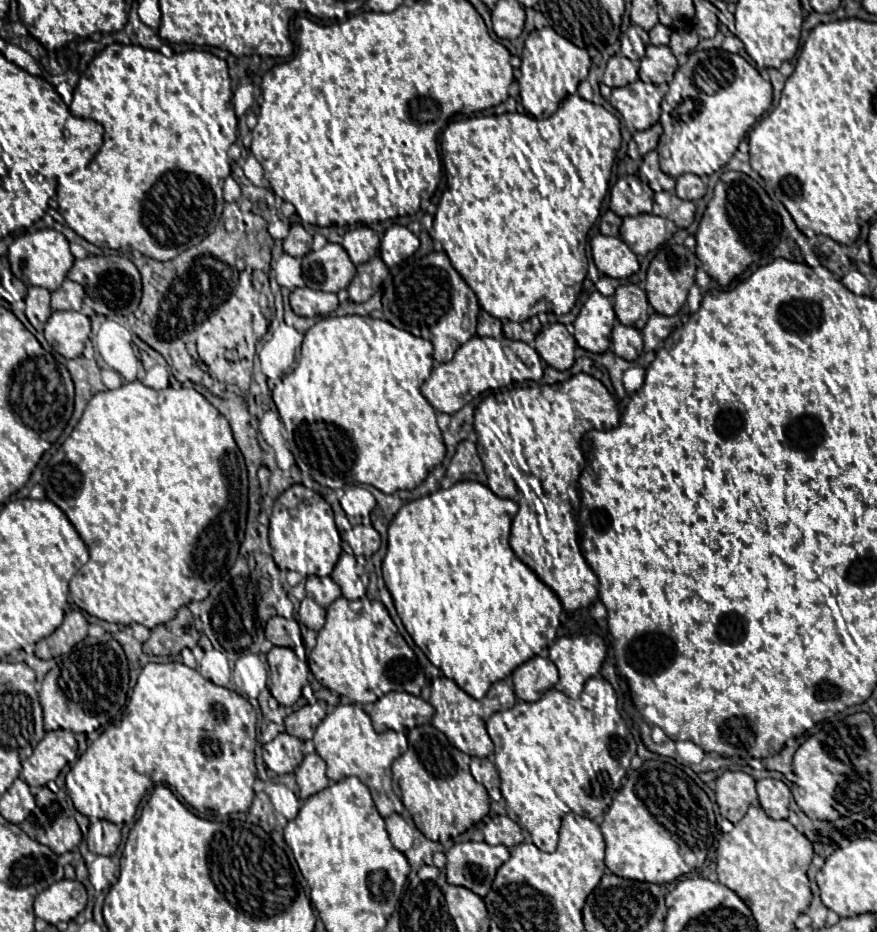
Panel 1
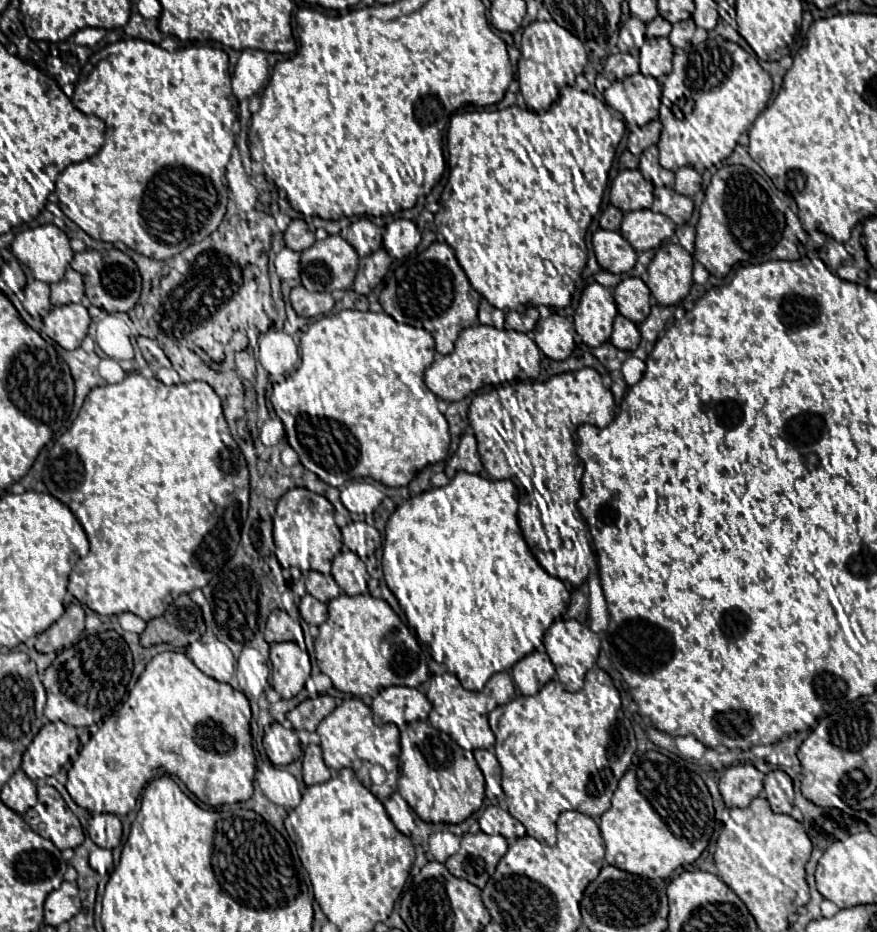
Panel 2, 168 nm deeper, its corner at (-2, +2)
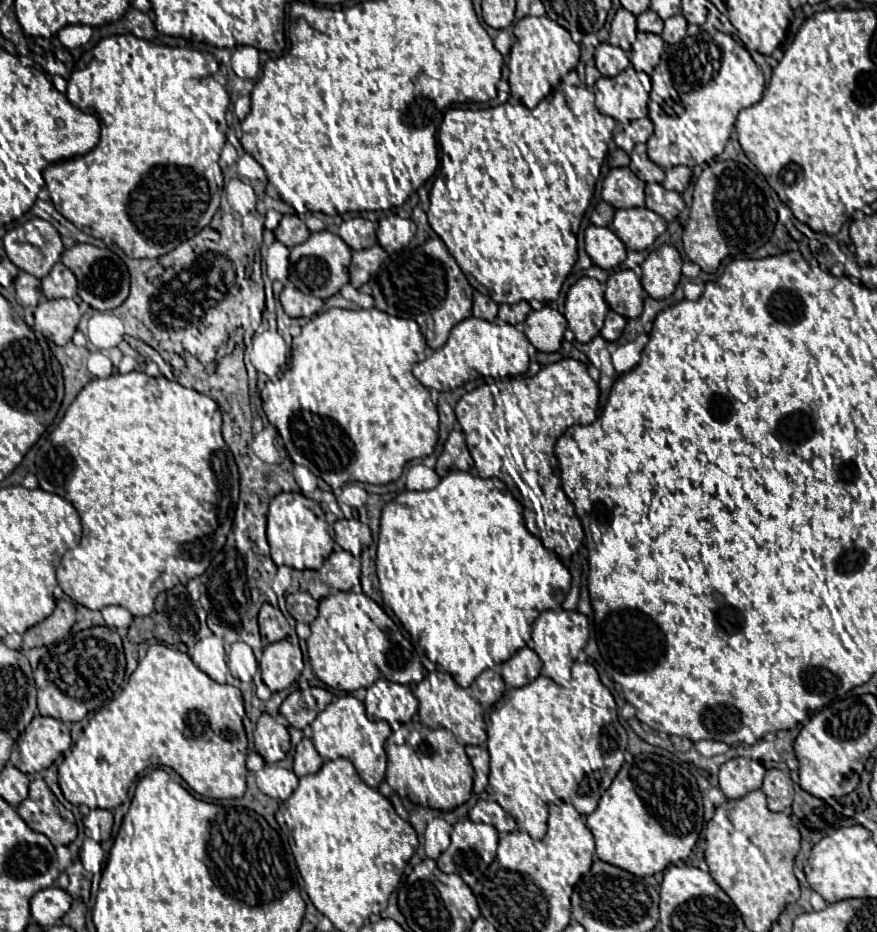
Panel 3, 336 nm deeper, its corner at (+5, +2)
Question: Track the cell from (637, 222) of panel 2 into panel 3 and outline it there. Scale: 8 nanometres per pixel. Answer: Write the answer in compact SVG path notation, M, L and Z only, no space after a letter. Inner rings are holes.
M627 208L615 212L611 228L619 234L627 250L641 252L667 230L667 222L649 208Z

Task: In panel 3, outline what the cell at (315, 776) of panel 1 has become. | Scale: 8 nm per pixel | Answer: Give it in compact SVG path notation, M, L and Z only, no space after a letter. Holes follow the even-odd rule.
M303 738L297 748L295 748L295 764L293 764L293 772L301 778L307 774L315 774L319 772L319 768L323 766L323 758L317 754L313 742L309 738Z

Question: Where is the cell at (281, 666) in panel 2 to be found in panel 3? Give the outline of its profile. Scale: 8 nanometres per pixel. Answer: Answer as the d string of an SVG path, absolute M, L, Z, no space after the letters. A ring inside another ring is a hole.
M287 640L273 642L265 646L259 666L261 678L269 686L269 690L279 692L299 678L304 669L303 654L299 646L293 646Z

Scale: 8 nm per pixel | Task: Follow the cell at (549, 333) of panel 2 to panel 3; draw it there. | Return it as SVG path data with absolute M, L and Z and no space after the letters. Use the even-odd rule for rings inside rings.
M543 306L537 312L533 310L525 318L525 330L523 332L537 350L555 352L555 350L559 350L559 346L563 342L565 330L567 330L565 316L551 306Z

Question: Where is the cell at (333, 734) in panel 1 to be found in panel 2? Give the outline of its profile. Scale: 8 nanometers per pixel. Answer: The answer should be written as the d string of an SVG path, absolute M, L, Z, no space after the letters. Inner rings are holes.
M348 698L332 714L328 714L320 726L316 728L316 734L320 736L320 748L324 754L324 762L330 770L342 770L352 768L358 776L358 780L380 800L386 802L396 792L396 780L398 780L398 756L400 756L400 731L394 724L376 726L372 720L372 710L360 700L360 698ZM374 764L380 764L388 778L384 784L376 786L372 784L368 772Z

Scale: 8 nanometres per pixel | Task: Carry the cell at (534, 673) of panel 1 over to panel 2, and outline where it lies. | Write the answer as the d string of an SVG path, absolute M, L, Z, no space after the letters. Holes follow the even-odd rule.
M532 652L512 666L512 678L524 696L536 694L546 682L556 676L554 664L546 654Z

